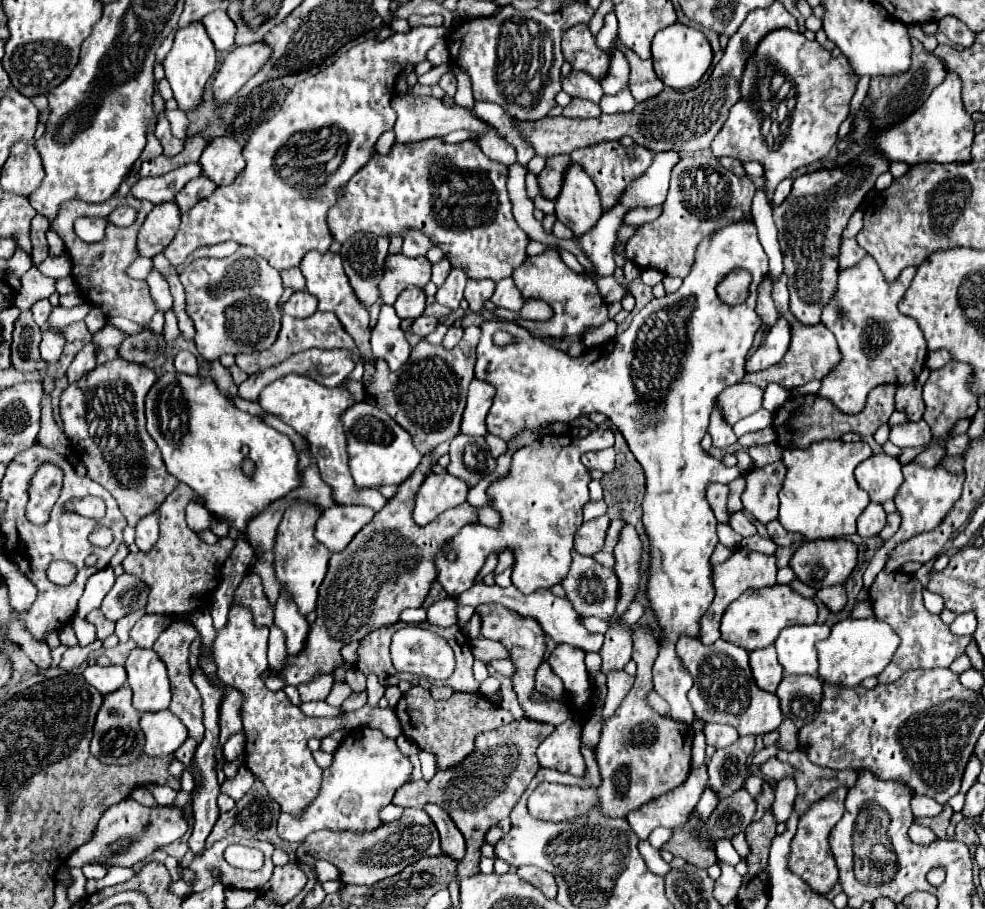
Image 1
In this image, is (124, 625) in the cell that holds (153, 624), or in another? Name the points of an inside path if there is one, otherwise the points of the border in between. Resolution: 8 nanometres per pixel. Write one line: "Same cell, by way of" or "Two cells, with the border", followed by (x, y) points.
Two cells, with the border (129, 640), (129, 634), (132, 630), (132, 627), (138, 622), (138, 619), (141, 619), (146, 613)

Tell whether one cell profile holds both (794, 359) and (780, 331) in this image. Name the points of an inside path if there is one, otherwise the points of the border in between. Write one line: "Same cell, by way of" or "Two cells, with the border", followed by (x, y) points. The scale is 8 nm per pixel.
Two cells, with the border (747, 372), (768, 369), (768, 367), (772, 367), (772, 365), (776, 365), (776, 363), (782, 360), (782, 357), (788, 352), (791, 345), (791, 322)

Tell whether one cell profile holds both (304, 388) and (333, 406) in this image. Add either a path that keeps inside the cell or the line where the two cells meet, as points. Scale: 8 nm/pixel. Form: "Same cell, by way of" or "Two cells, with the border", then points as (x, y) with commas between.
Same cell, by way of (331, 408)

